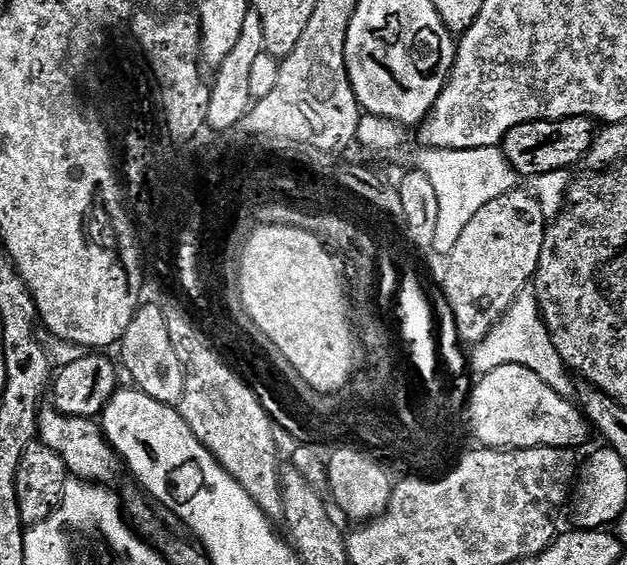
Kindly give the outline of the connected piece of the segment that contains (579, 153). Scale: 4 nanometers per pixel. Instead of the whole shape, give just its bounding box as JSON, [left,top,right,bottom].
[501,118,596,179]

